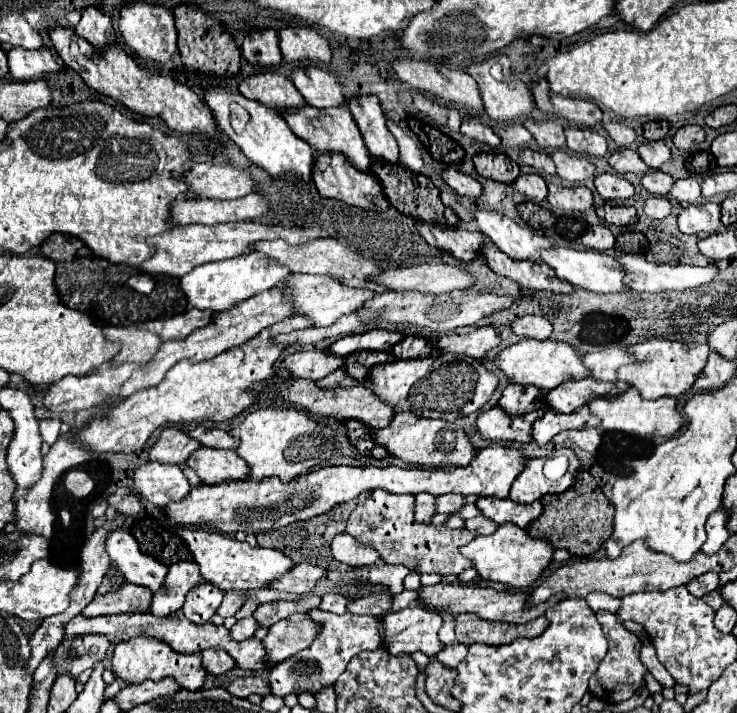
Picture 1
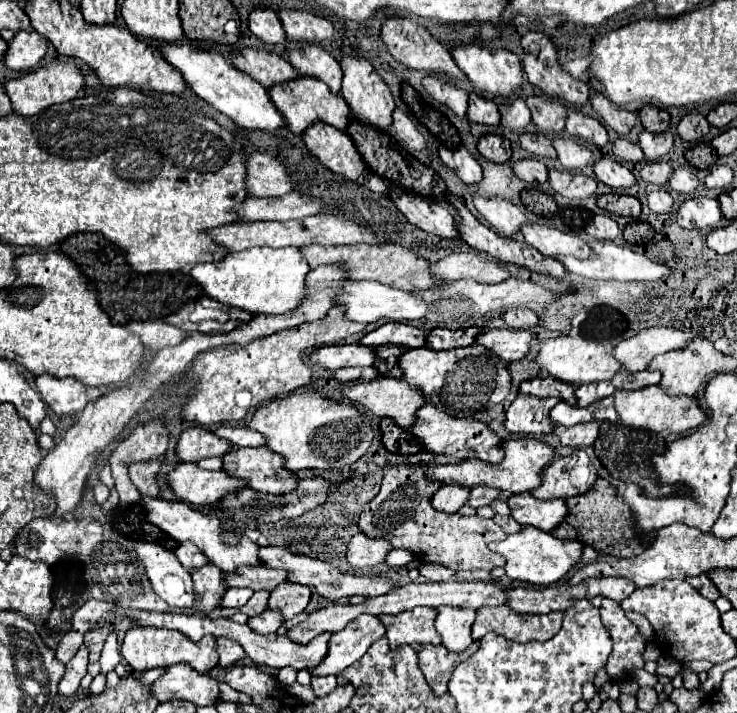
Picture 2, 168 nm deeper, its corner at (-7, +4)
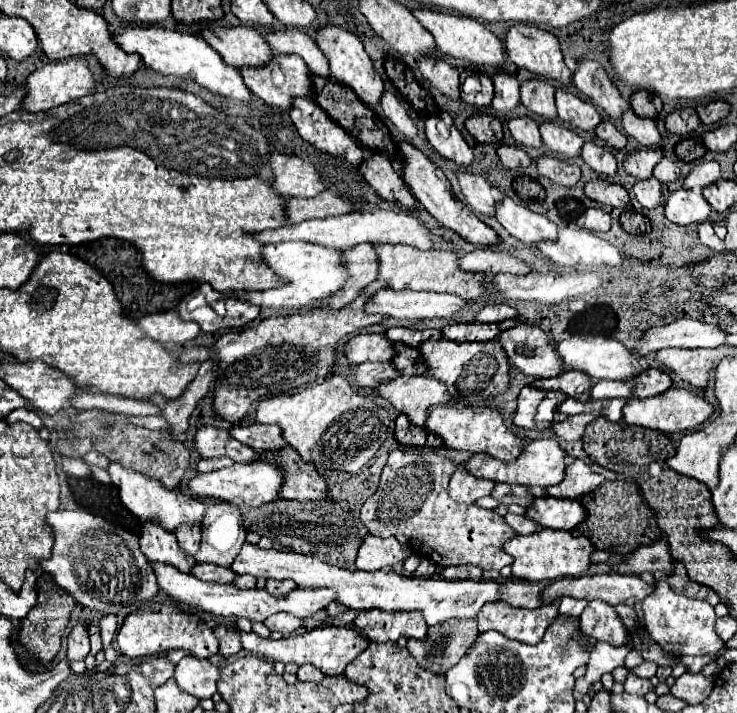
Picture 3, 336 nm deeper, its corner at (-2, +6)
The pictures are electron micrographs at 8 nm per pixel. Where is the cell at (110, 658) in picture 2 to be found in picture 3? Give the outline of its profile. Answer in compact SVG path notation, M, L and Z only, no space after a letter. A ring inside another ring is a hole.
M104 614L104 616L100 618L100 628L102 628L102 642L104 642L104 646L110 646L110 644L114 642L116 626L118 626L116 614Z

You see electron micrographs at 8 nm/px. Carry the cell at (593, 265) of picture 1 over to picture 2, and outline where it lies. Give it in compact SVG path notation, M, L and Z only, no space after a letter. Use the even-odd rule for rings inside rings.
M527 224L523 226L521 234L525 236L525 242L537 248L543 256L551 256L551 258L575 256L579 260L587 260L593 254L593 250L589 248L585 240L569 236L557 228L549 228L541 224Z

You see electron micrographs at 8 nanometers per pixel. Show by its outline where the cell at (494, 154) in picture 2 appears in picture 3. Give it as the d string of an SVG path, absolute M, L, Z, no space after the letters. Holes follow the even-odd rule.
M472 114L466 120L466 130L482 144L502 142L502 122L490 114Z

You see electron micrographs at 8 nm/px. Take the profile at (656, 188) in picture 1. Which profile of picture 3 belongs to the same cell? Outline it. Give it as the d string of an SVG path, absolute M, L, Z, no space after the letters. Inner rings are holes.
M640 148L640 150L634 150L626 156L624 160L624 170L626 174L634 176L634 178L650 178L652 176L652 170L654 166L662 160L662 152L660 150L654 150L654 148Z

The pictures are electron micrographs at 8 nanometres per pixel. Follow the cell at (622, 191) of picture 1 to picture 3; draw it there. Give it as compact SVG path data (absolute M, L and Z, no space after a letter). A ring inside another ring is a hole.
M584 142L582 150L580 150L580 156L598 174L604 174L604 176L614 176L616 174L616 158L608 148L596 146L594 142Z

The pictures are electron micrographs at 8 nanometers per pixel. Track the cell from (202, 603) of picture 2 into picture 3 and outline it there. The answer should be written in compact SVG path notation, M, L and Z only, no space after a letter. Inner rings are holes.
M142 520L140 548L150 562L170 564L182 572L190 572L190 568L196 564L194 556L182 552L182 548L178 546L176 534L166 532L166 528L156 524L156 520L154 522Z

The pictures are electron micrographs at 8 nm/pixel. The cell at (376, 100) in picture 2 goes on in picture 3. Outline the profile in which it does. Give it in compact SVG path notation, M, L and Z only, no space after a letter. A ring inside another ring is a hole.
M326 24L326 26L320 26L316 30L316 44L318 48L326 54L328 62L330 62L330 74L336 78L336 80L342 80L342 84L350 84L350 88L354 88L356 96L364 102L364 104L370 104L372 108L378 104L378 100L382 98L382 92L384 92L384 82L382 78L376 74L374 66L372 66L372 60L370 56L366 54L362 42L358 40L356 34L344 30L344 28L338 28L334 24Z

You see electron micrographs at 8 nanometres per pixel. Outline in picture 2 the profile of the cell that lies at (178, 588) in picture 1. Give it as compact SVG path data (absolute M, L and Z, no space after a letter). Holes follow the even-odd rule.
M183 542L177 550L175 556L179 558L179 562L183 564L185 570L193 570L193 568L201 568L207 564L207 558L203 558L203 552L193 544L193 542Z

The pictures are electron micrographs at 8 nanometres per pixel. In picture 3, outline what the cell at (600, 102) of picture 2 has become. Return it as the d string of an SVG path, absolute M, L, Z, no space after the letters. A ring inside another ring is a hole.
M580 60L572 80L576 88L600 110L608 114L610 120L618 120L620 114L628 108L628 102L622 100L616 84L608 78L606 70L594 60Z

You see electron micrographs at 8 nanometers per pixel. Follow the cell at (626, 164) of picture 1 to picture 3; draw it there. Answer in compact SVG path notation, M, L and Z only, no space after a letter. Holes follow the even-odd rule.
M602 120L596 128L594 128L594 132L596 132L596 136L598 138L602 138L608 146L612 146L612 148L624 148L626 146L626 136L610 122L610 120Z

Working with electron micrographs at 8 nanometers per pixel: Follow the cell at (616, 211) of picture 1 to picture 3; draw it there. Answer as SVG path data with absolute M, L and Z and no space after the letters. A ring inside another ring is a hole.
M590 180L584 186L584 192L590 200L610 206L610 208L624 208L628 204L628 192L620 184L612 184L608 180Z

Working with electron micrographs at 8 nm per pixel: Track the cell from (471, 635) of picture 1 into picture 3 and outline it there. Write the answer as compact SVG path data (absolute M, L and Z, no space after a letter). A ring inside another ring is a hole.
M558 600L538 610L514 608L506 602L484 604L478 612L478 630L496 630L524 644L538 644L546 628L558 618Z

